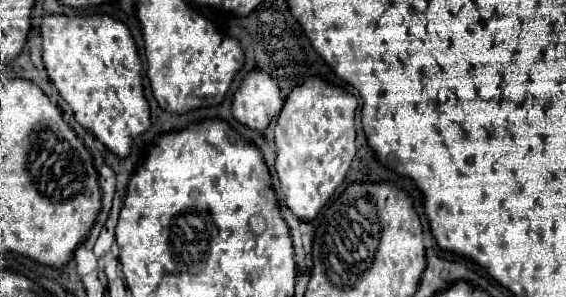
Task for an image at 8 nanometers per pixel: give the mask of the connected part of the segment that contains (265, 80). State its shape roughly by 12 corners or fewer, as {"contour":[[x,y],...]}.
{"contour":[[253,70],[233,96],[233,116],[263,132],[285,100]]}

